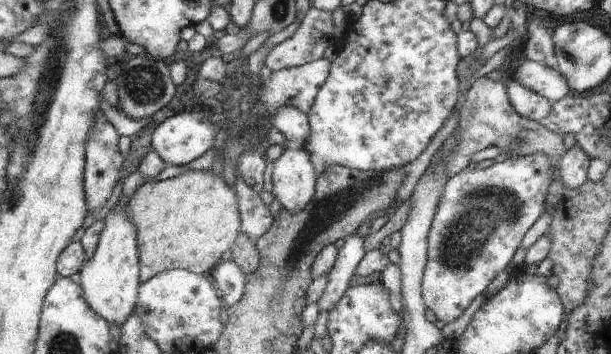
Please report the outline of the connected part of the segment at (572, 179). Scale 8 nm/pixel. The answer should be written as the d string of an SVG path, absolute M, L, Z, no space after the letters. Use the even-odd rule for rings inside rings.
M577 143L561 157L553 180L560 178L566 188L576 190L576 188L580 188L587 181L587 170L590 163L591 158Z

